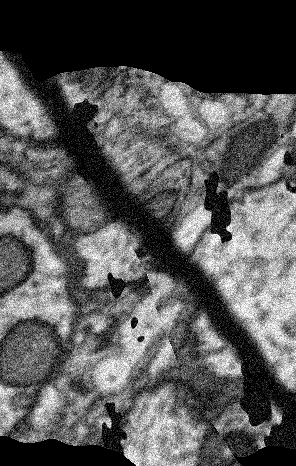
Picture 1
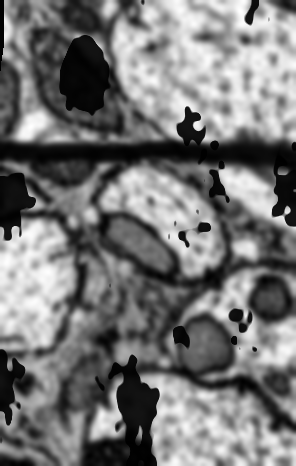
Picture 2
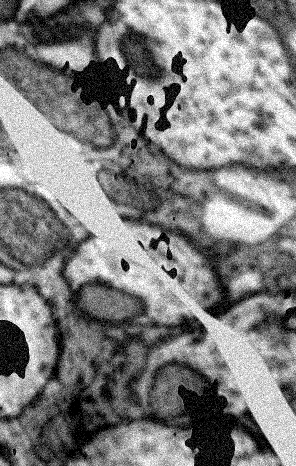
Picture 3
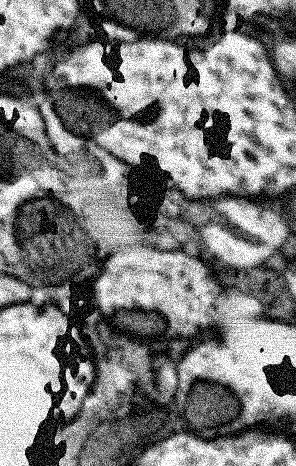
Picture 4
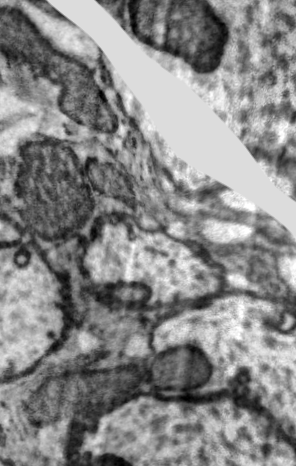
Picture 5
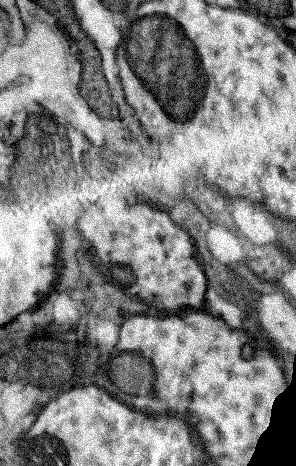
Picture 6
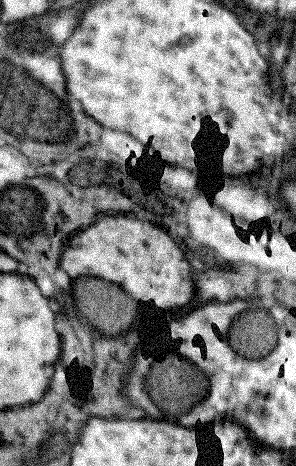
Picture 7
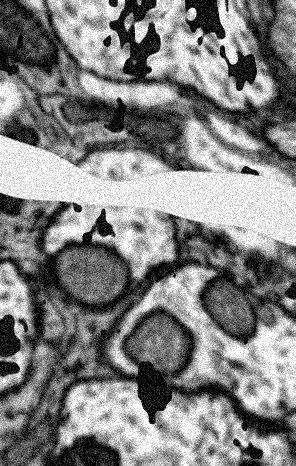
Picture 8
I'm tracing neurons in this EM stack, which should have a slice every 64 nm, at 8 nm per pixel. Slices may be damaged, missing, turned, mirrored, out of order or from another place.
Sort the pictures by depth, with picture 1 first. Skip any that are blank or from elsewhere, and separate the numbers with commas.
1, 8, 7, 2, 3, 4, 5, 6

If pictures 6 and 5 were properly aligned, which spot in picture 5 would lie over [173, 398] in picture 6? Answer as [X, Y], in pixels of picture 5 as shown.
[230, 382]

